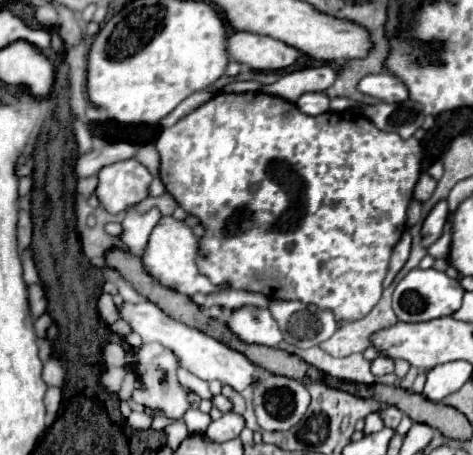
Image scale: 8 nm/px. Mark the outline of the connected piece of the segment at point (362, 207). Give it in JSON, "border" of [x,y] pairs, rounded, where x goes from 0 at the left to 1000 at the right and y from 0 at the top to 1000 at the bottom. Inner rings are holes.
{"border":[[[465,202],[368,277],[347,281],[330,308],[330,330],[338,334],[338,391],[368,440],[406,475],[423,479],[436,501],[423,527],[419,585],[452,624],[482,624],[499,637],[529,637],[562,646],[571,659],[638,659],[647,668],[668,668],[672,677],[693,677],[706,686],[715,708],[744,708],[770,699],[803,659],[808,615],[820,593],[829,545],[846,527],[858,492],[858,457],[871,440],[875,409],[888,387],[892,321],[879,303],[846,303],[833,290],[799,286],[778,259],[744,246],[689,246],[677,255],[651,255],[630,242],[626,229],[605,224],[588,211],[558,202],[516,202],[478,207]]]}

